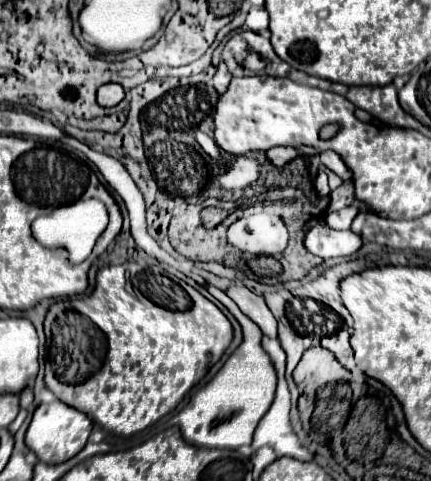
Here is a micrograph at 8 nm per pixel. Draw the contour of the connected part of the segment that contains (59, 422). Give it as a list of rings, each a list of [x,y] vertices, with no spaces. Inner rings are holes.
[[[51,402],[51,404],[39,404],[33,420],[27,428],[25,434],[25,444],[37,454],[37,458],[41,462],[47,464],[61,464],[69,458],[73,458],[75,454],[79,454],[83,450],[83,446],[87,444],[87,438],[91,434],[91,418],[87,414],[81,414],[79,410],[73,410],[71,406],[67,406],[65,402]]]

